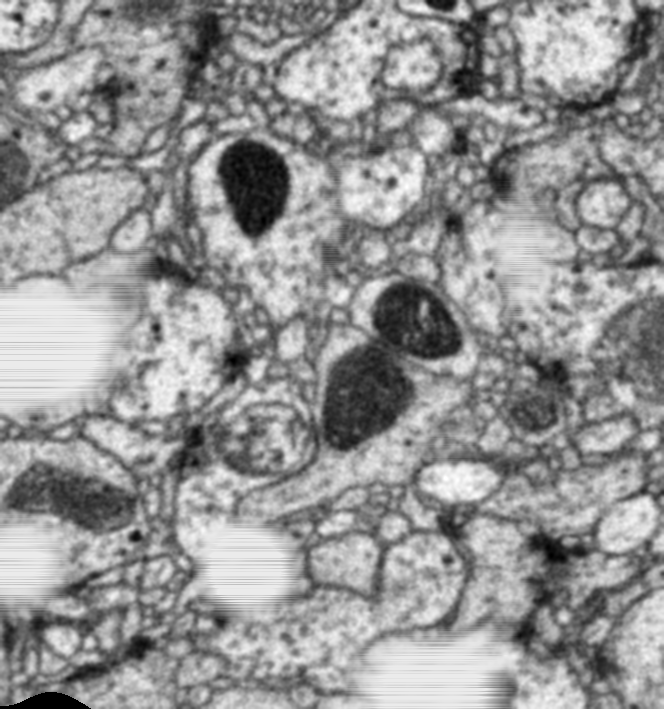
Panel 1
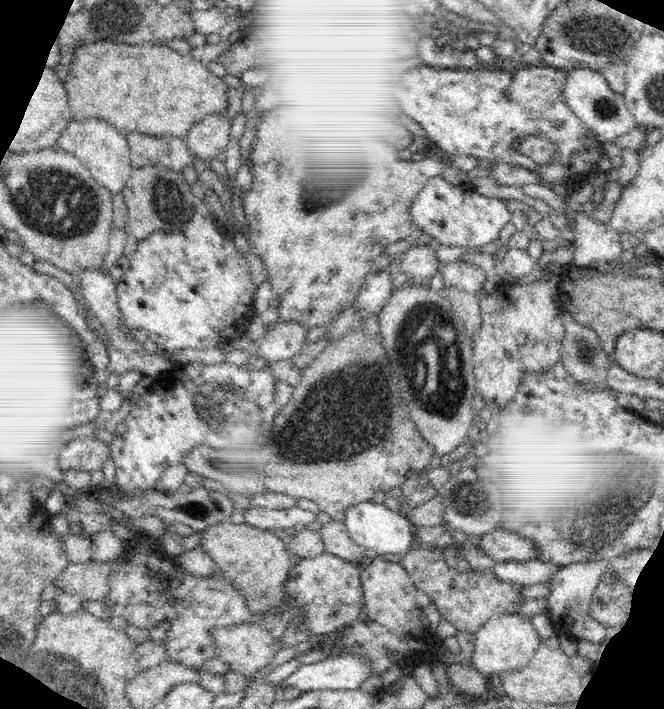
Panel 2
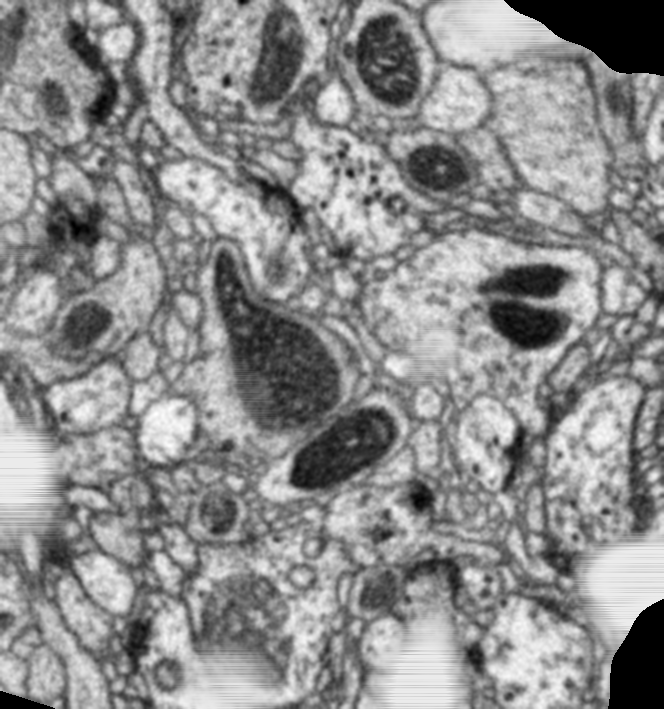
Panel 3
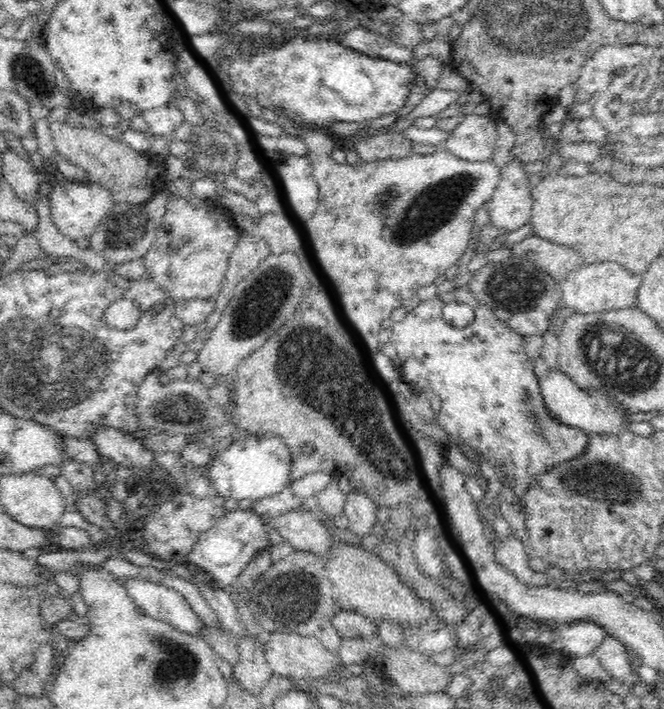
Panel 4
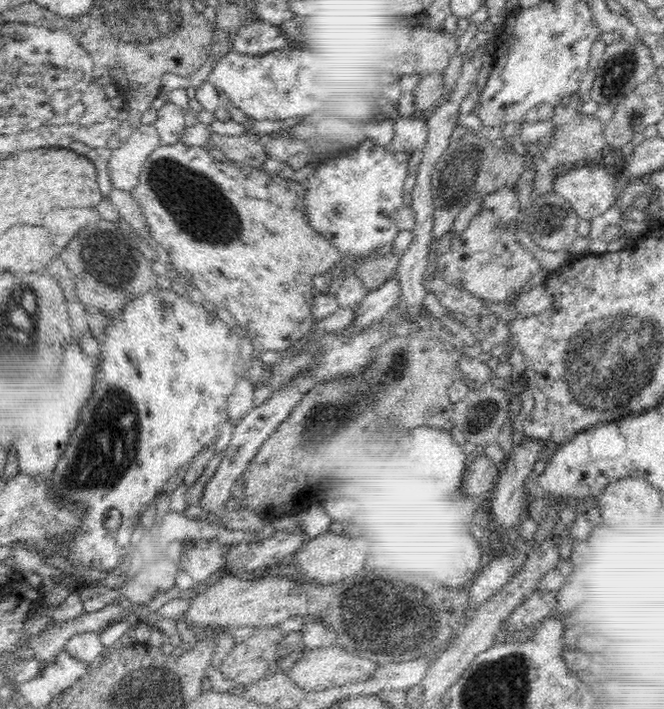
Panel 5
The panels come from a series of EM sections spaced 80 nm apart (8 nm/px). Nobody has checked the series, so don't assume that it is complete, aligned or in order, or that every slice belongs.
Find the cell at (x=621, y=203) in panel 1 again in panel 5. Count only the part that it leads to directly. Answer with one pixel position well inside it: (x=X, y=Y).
(x=591, y=189)

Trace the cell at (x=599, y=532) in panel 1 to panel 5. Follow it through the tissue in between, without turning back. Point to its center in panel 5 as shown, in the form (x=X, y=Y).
(x=630, y=505)

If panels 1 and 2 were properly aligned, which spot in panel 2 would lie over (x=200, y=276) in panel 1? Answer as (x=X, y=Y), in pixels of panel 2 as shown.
(x=241, y=228)

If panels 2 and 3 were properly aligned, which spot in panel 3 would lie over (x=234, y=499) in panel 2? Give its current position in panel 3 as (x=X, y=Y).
(x=189, y=287)

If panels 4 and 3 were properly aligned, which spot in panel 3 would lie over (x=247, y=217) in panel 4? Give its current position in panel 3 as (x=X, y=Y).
(x=427, y=479)

